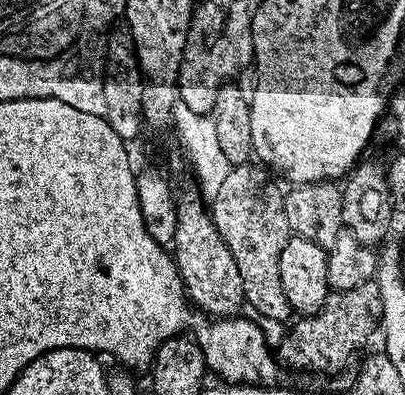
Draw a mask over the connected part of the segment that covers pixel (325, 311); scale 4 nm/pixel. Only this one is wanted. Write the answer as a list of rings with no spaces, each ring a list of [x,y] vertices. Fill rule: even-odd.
[[[377,282],[331,291],[315,315],[299,318],[299,323],[285,332],[283,343],[276,348],[277,358],[298,371],[338,371],[365,345],[381,318],[382,298]]]

